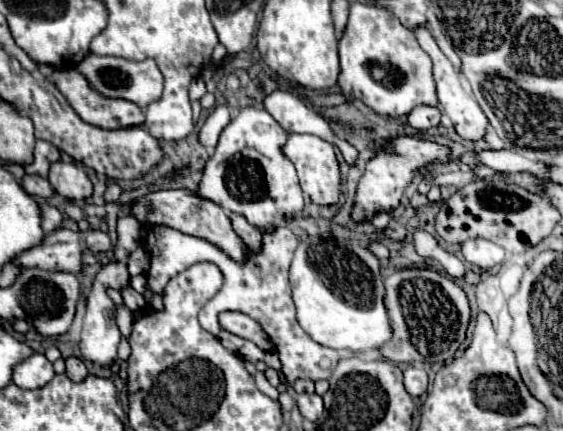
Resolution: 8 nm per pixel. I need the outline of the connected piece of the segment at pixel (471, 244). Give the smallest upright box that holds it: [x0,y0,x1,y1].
[462,239,504,269]

